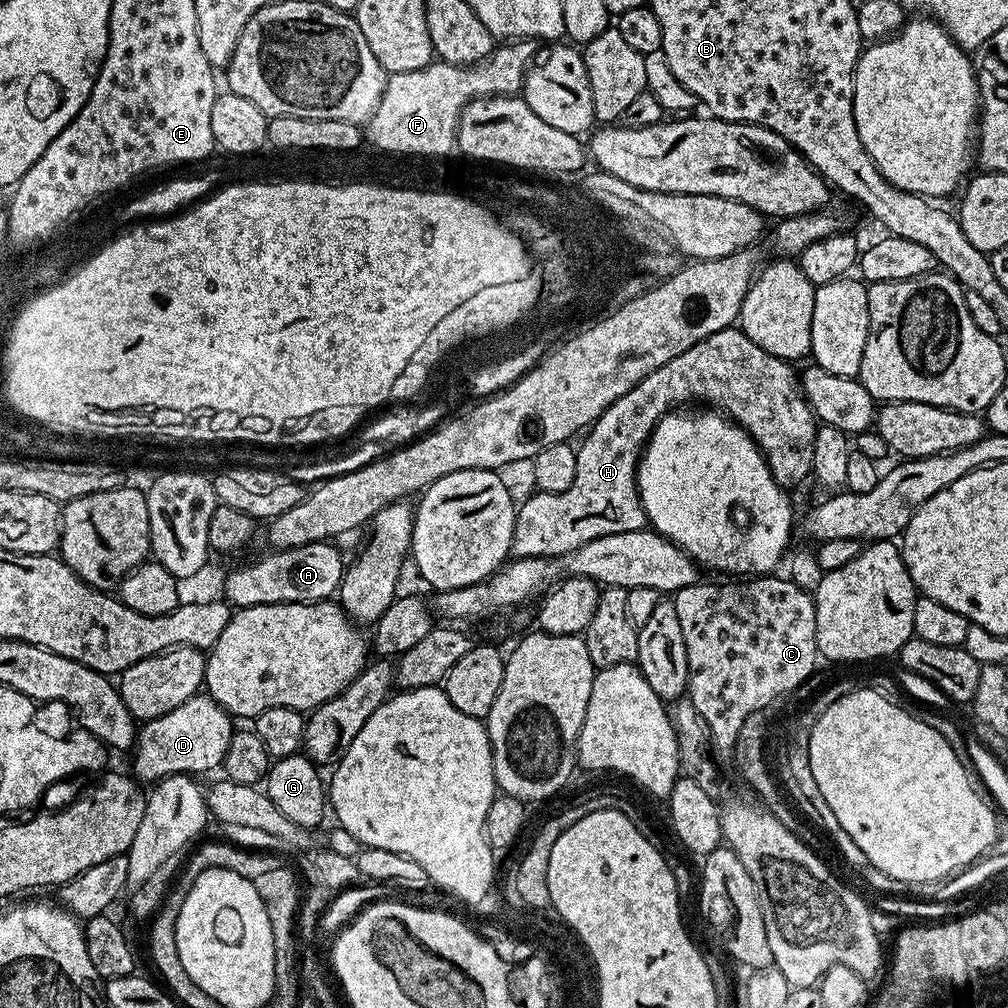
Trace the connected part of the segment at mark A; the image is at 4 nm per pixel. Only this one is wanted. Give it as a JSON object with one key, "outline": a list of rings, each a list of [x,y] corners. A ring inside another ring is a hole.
{"outline":[[[332,542],[269,551],[269,556],[240,564],[224,580],[223,599],[237,609],[263,604],[311,604],[337,595],[346,560]]]}

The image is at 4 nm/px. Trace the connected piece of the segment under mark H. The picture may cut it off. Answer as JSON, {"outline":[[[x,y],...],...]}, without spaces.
{"outline":[[[739,327],[723,328],[700,340],[690,350],[678,354],[678,358],[670,358],[658,370],[646,374],[638,386],[634,386],[622,398],[618,398],[587,429],[585,438],[576,448],[578,470],[574,474],[574,482],[570,490],[562,490],[562,494],[550,494],[539,490],[516,510],[516,525],[512,535],[511,555],[522,556],[565,556],[586,542],[594,542],[594,538],[602,538],[606,534],[626,534],[644,528],[646,517],[640,495],[636,489],[636,468],[640,464],[640,456],[648,437],[656,428],[656,424],[665,414],[677,406],[684,406],[691,396],[700,400],[709,400],[709,405],[719,406],[735,423],[739,424],[751,436],[752,441],[760,448],[764,461],[768,463],[770,474],[780,487],[793,490],[812,472],[814,458],[814,442],[818,419],[811,406],[804,398],[797,381],[792,381],[793,365],[787,360],[779,360],[762,346],[750,342],[750,338],[741,332]]]}

